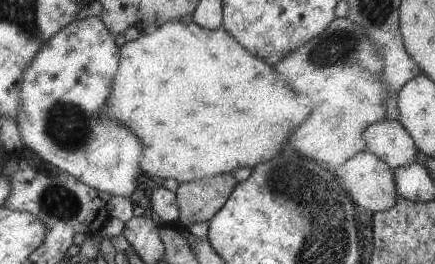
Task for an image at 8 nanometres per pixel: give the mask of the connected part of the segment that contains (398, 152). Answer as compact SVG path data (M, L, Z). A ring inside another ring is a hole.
M397 119L370 124L363 132L366 149L392 169L414 163L417 146L413 137Z

